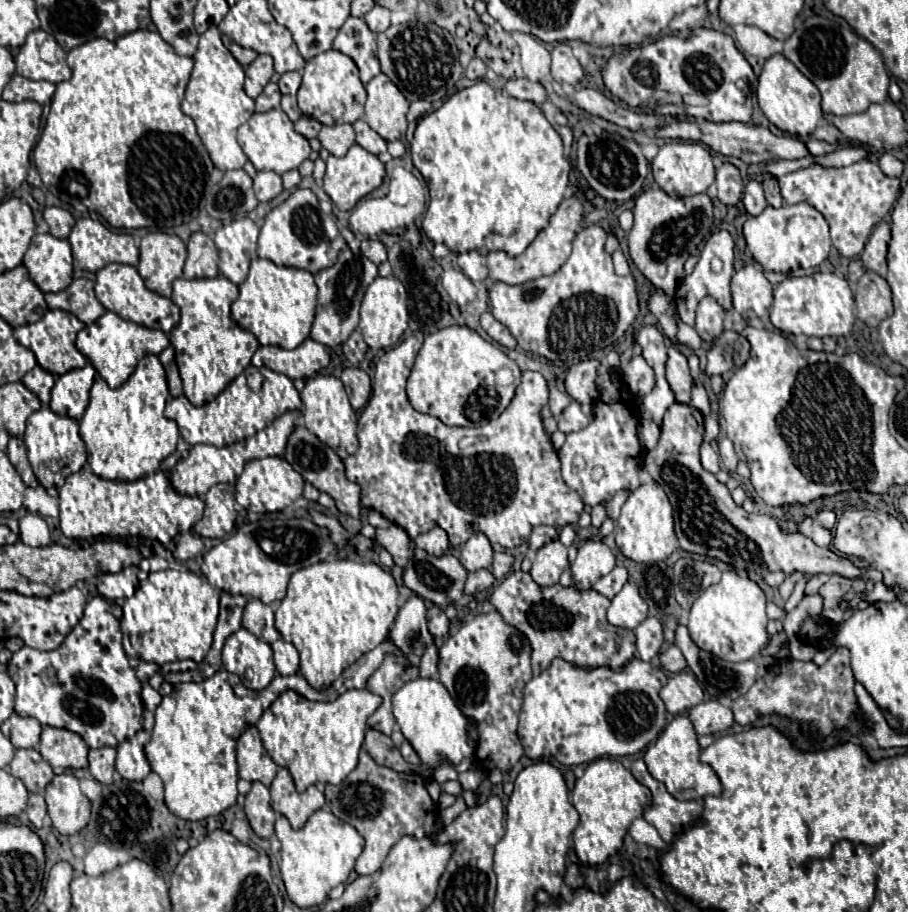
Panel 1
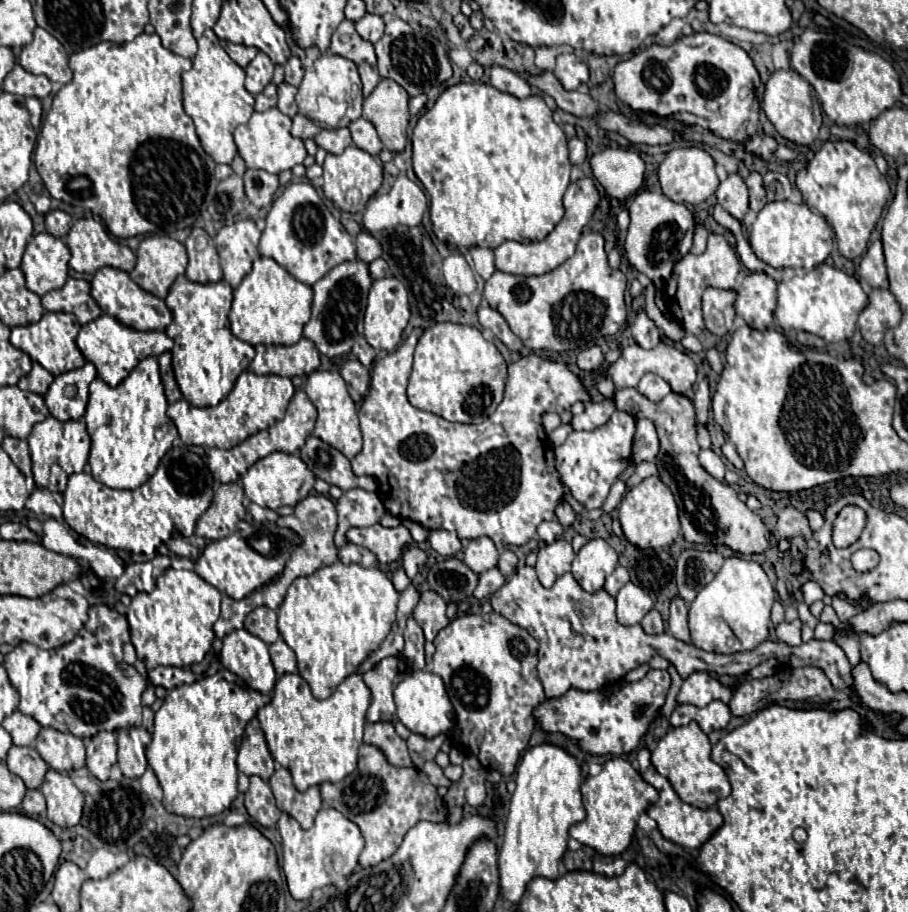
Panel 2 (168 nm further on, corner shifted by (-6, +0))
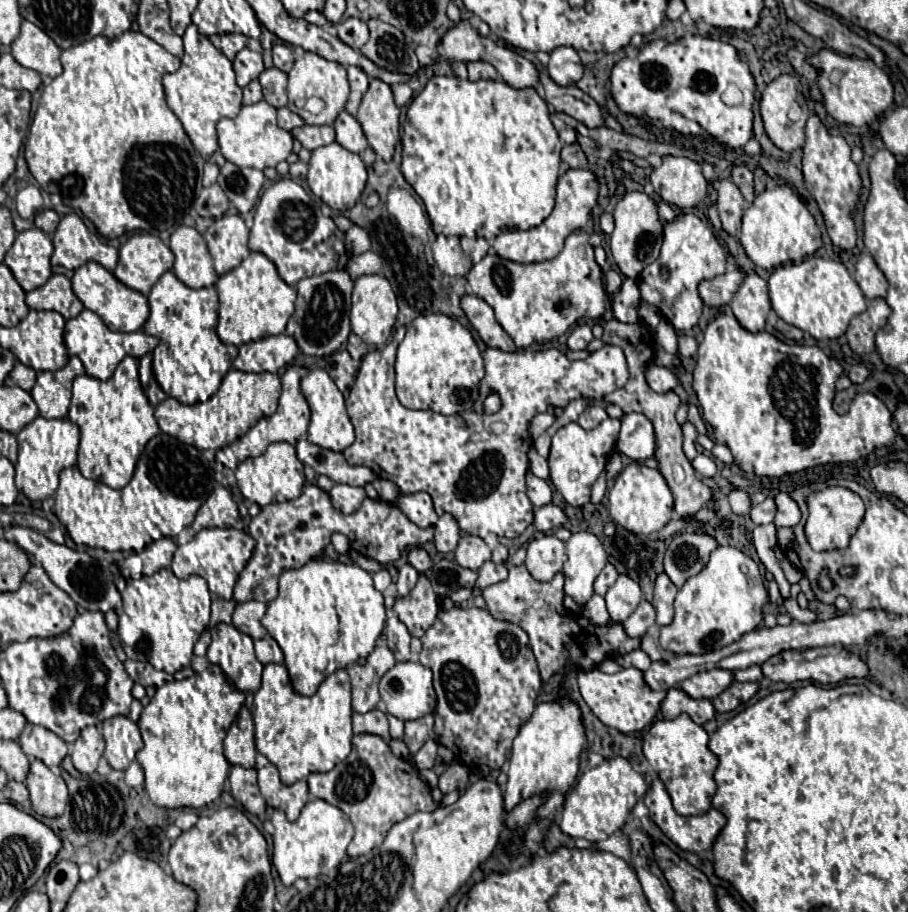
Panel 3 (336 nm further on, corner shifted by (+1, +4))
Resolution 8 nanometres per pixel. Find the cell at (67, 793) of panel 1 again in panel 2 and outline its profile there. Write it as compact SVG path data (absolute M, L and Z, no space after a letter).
M48 771L42 785L42 793L48 805L48 819L60 827L74 827L82 819L84 793L74 785L70 775Z

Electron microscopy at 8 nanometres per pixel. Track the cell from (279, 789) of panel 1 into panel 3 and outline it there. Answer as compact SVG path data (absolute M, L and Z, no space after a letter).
M265 765L257 769L259 773L259 789L261 795L265 797L267 805L285 811L287 819L295 821L303 809L303 805L309 801L309 791L307 791L307 781L301 779L293 785L283 785L279 781L279 773L275 765Z

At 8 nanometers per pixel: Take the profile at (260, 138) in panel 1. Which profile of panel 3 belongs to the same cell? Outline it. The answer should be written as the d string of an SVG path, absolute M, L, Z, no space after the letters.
M253 103L241 107L239 115L235 119L221 119L217 123L217 143L221 155L235 163L237 167L253 167L253 169L265 169L275 167L277 163L285 161L291 155L293 149L293 137L291 133L283 131L277 125L277 111L269 103Z

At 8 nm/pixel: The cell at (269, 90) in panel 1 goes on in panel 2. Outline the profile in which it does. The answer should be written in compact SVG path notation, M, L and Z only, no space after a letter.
M270 83L258 97L256 97L256 105L254 109L256 111L268 111L272 107L276 107L278 103L278 87L274 83Z

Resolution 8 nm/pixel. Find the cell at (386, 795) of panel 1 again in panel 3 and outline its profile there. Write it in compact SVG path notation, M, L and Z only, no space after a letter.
M361 733L361 735L353 735L351 743L353 743L351 755L343 763L337 763L331 771L325 771L325 773L311 773L307 781L309 781L309 793L313 797L325 799L327 803L339 807L351 819L351 823L355 827L355 837L347 847L347 855L355 859L359 855L365 855L373 847L379 847L379 843L383 843L383 839L385 839L385 833L395 823L403 821L405 817L413 815L415 811L433 811L437 807L437 803L431 799L431 791L429 791L427 783L419 777L417 767L405 759L395 757L389 749L389 743L383 737L371 735L371 733Z

